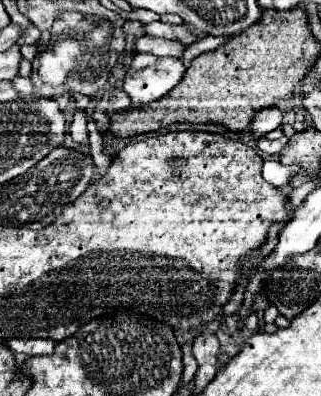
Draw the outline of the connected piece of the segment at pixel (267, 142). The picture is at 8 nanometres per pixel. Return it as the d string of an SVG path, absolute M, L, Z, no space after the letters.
M282 135L282 137L278 137L278 139L260 139L260 141L258 141L258 149L260 149L262 153L272 155L272 153L280 153L286 143L288 143L288 137L286 137L286 135Z

